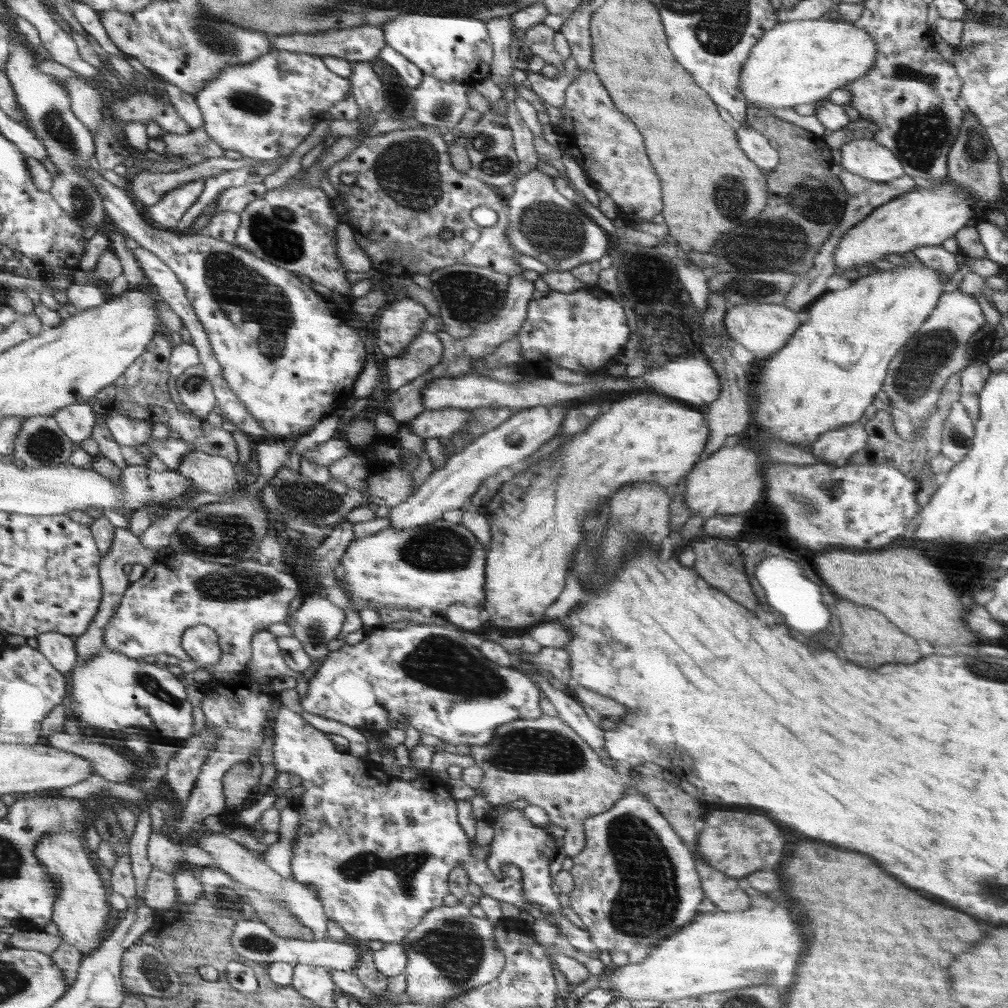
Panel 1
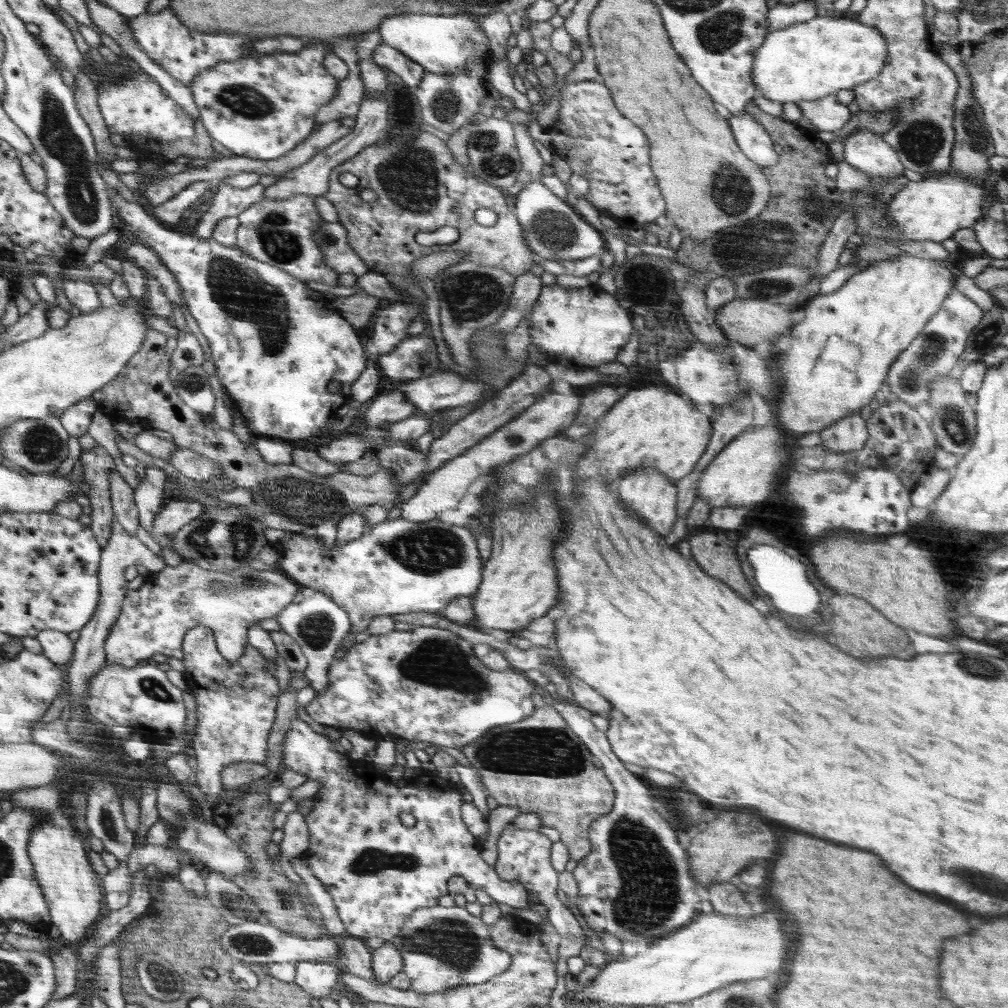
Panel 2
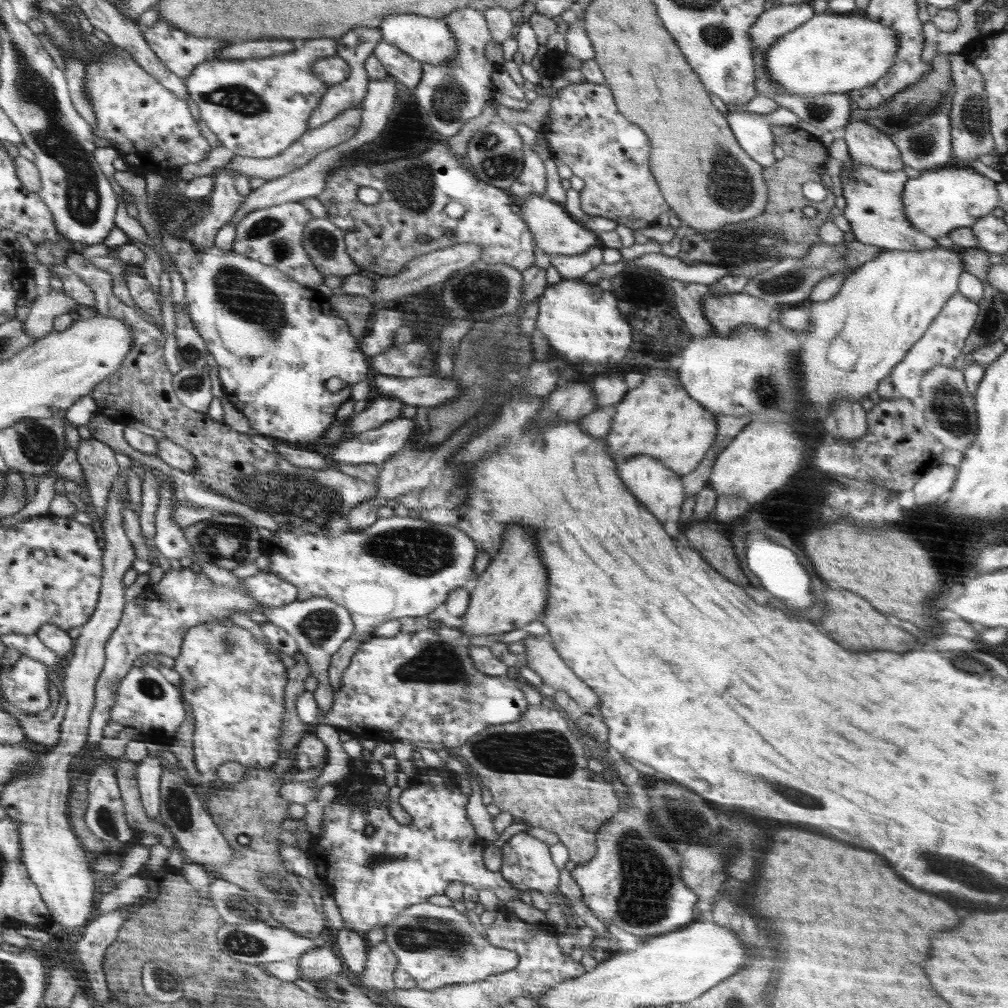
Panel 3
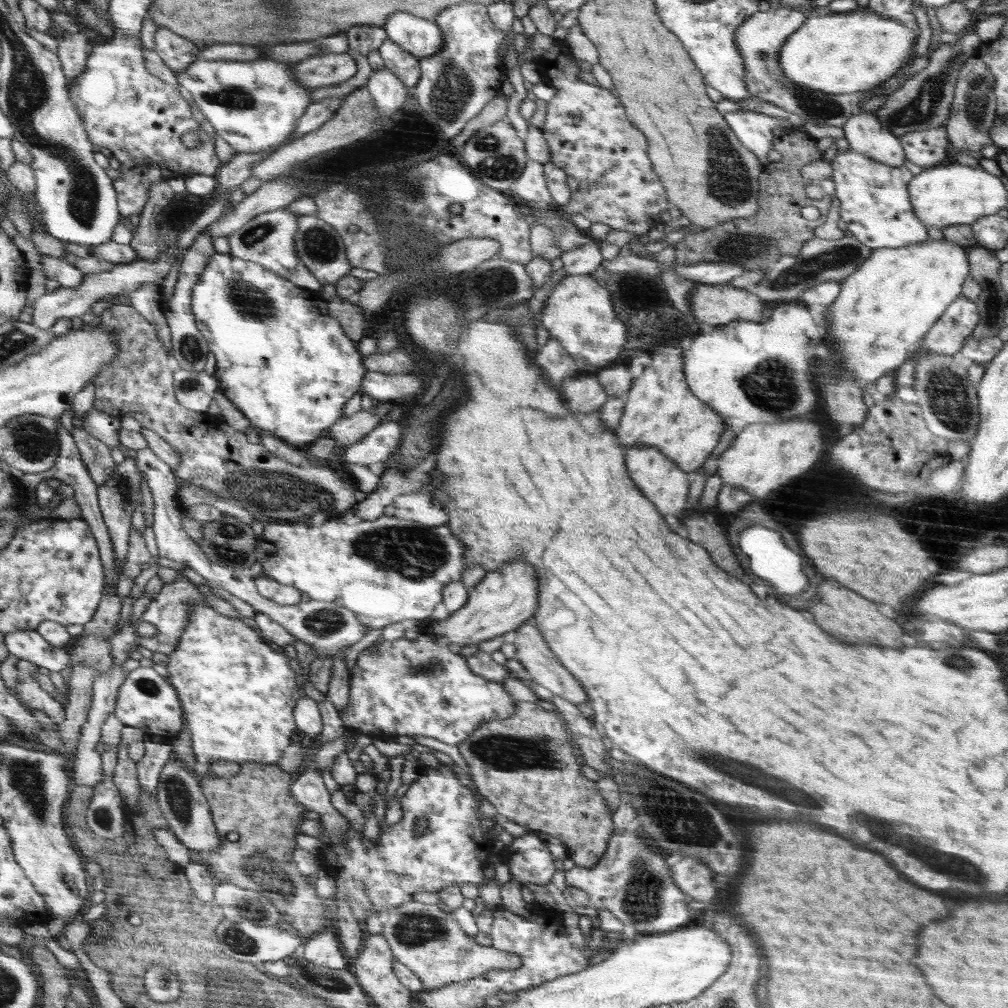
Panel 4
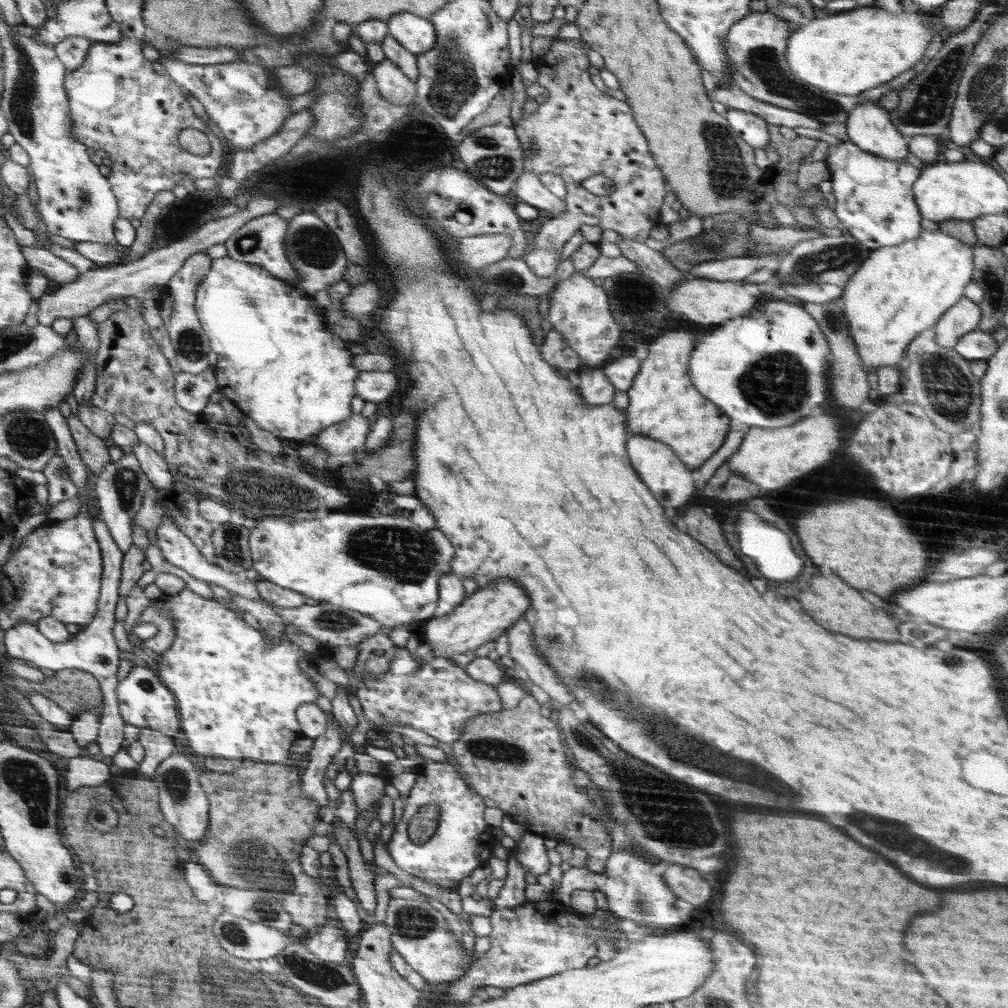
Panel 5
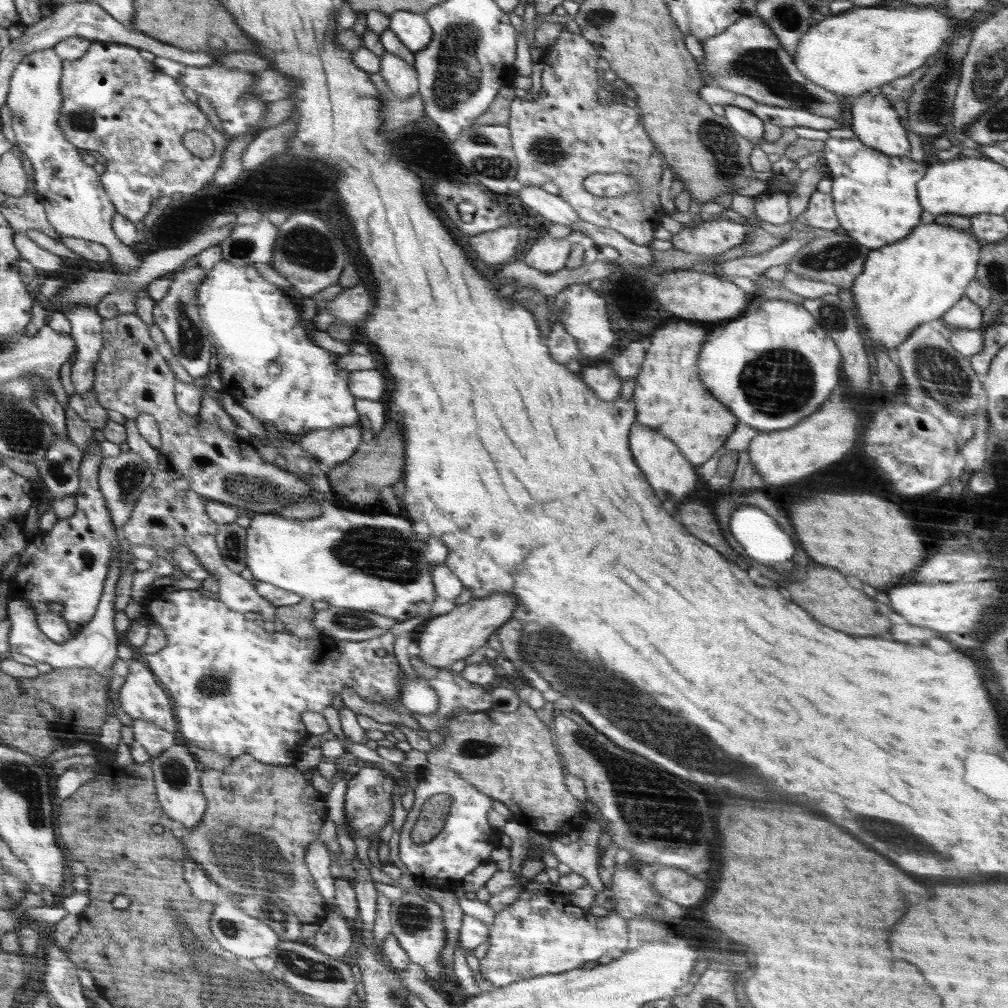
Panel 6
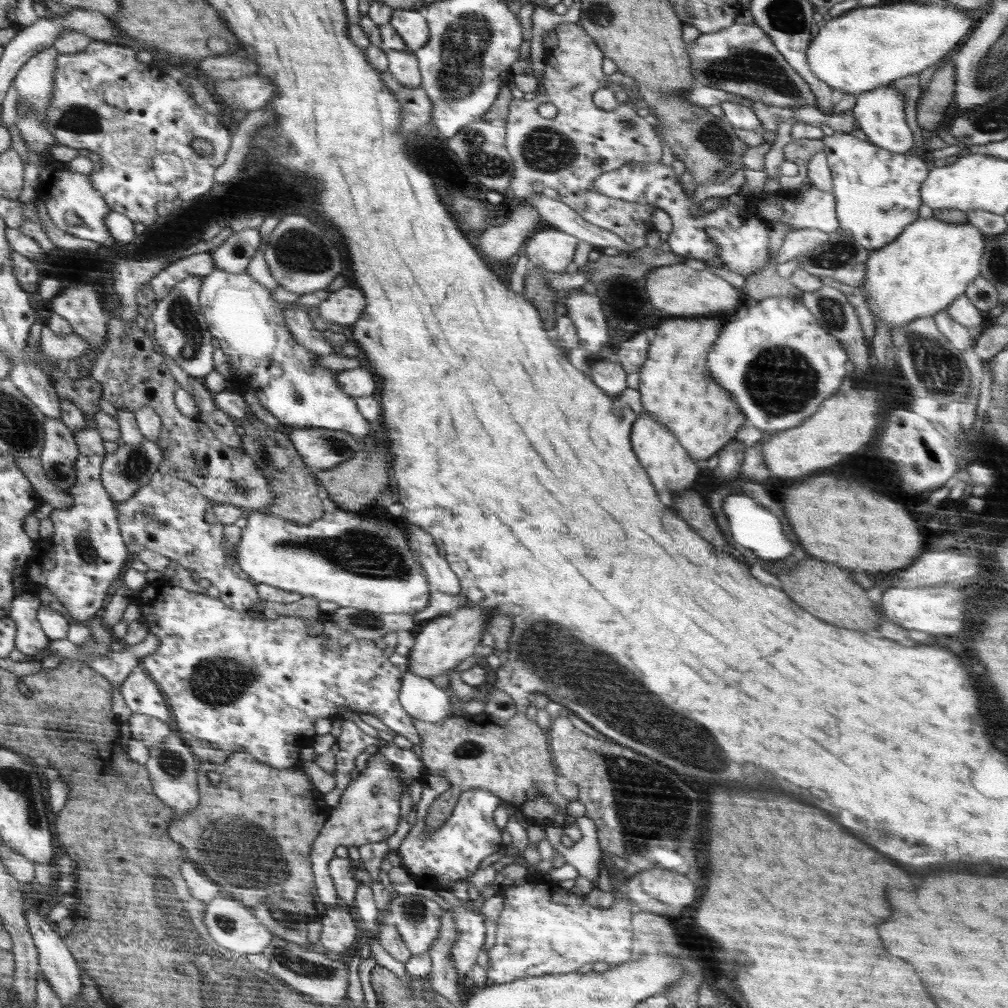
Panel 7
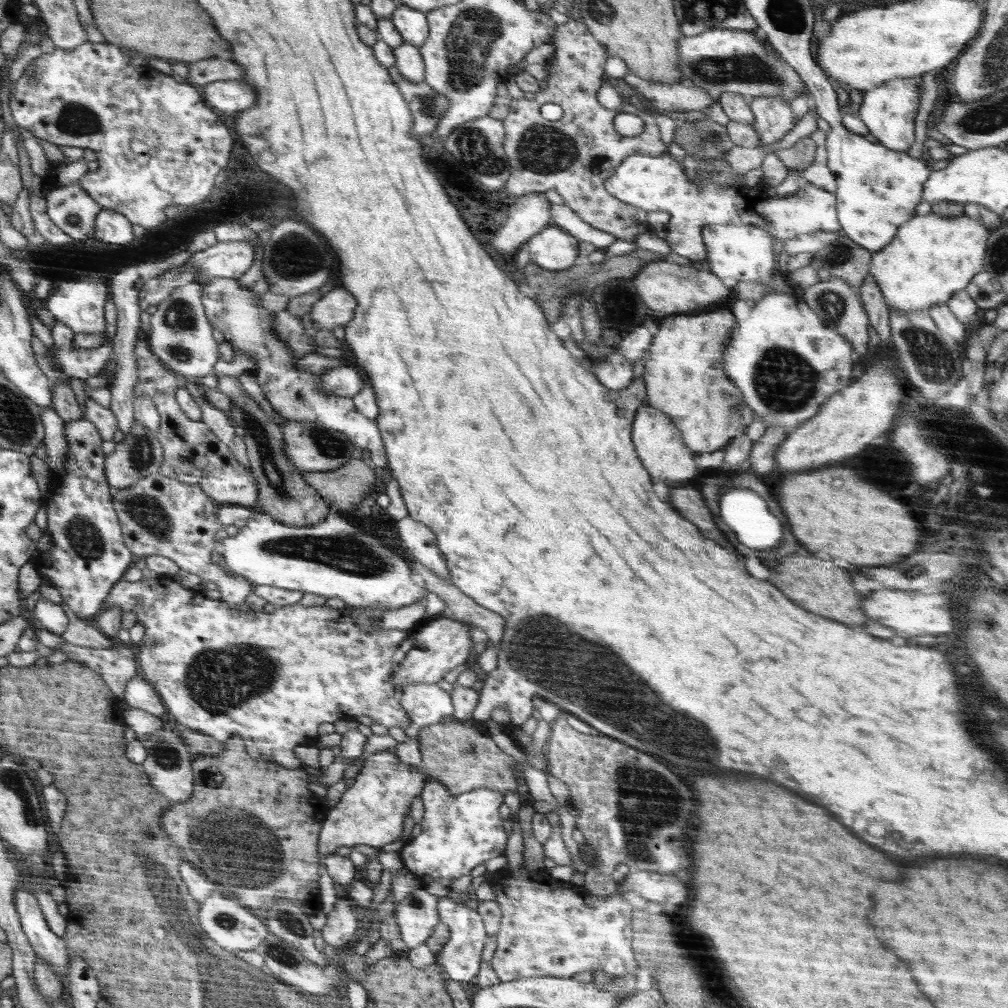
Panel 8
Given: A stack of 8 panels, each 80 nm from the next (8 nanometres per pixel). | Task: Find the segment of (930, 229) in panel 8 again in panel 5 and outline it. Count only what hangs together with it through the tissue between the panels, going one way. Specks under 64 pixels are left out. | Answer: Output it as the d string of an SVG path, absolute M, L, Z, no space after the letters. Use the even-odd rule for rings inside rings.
M922 229L916 238L871 251L868 258L856 268L843 287L840 300L866 374L868 369L878 370L882 365L901 366L907 344L923 330L935 325L963 297L966 286L973 281L974 247L947 232Z

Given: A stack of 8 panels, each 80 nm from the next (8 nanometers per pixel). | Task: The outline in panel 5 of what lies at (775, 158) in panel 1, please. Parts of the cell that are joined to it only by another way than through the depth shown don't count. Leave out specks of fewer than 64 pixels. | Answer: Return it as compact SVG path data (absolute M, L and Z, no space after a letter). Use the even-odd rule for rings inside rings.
M729 108L724 113L729 127L753 149L763 149L770 145L769 123L751 112Z

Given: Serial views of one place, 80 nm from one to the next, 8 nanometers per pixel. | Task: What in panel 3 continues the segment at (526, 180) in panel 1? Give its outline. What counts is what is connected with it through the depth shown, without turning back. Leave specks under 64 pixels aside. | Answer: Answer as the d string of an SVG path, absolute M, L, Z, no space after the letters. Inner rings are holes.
M531 194L526 199L519 200L518 206L520 216L524 217L533 232L534 244L538 245L538 248L544 249L544 252L550 256L582 254L598 245L597 234L586 230L584 224L578 224L576 220L572 220L564 212L564 208L558 202L549 200L546 194Z

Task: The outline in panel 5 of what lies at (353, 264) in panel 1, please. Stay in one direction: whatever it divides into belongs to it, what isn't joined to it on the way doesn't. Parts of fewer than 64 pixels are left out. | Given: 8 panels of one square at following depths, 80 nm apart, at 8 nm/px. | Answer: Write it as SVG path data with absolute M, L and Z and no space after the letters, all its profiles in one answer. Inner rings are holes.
M303 211L288 221L286 236L284 236L284 254L294 271L300 275L300 282L296 288L314 297L327 287L343 280L346 267L350 264L345 257L338 237L317 216L315 212Z

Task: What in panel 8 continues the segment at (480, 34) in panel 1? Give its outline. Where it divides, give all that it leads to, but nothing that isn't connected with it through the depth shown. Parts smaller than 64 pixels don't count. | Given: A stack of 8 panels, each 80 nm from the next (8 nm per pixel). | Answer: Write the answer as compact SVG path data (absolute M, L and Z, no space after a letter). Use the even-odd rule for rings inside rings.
M400 5L390 17L402 38L407 43L420 48L429 36L429 23L426 15L409 6Z

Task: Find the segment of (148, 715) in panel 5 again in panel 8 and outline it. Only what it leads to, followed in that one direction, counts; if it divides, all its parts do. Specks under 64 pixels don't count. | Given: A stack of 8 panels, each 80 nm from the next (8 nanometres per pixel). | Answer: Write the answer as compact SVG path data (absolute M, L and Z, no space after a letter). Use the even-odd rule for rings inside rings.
M139 673L126 684L123 700L126 701L129 707L151 712L160 718L166 712L166 708L162 704L162 698L155 686Z

